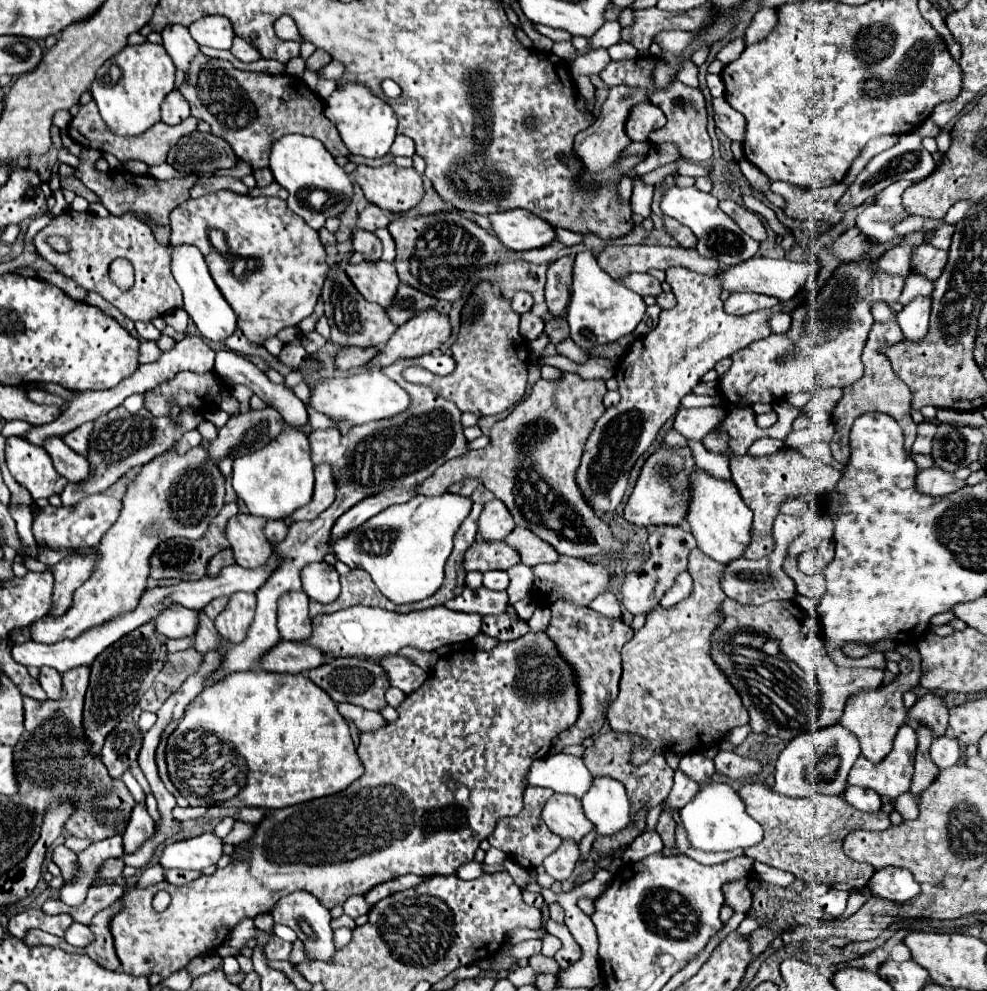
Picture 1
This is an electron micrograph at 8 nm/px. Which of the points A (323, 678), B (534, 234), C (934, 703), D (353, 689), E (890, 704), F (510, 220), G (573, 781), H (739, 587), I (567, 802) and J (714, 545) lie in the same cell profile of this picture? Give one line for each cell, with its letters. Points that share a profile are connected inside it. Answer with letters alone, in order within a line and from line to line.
A D
B F
C
E
G
H
I
J

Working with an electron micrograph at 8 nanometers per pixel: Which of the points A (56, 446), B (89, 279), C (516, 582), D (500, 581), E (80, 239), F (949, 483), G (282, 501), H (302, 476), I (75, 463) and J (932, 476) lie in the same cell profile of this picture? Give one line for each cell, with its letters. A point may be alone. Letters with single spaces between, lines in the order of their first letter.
A I
B E
C
D
F J
G H

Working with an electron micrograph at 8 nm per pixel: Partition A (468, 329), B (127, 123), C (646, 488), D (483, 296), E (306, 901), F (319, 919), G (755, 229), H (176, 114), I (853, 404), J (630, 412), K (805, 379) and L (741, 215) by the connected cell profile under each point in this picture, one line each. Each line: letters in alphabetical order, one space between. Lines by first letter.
A D
B
C
E F
G L
H
I
J
K

